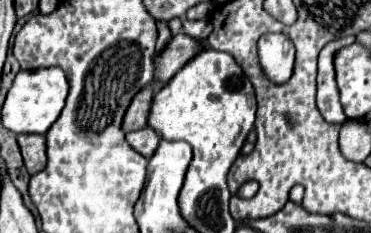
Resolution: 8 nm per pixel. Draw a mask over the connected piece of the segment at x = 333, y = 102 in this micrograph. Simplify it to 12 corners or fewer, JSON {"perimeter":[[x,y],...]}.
{"perimeter":[[354,36],[332,40],[318,56],[318,104],[328,124],[342,124],[334,54]]}

